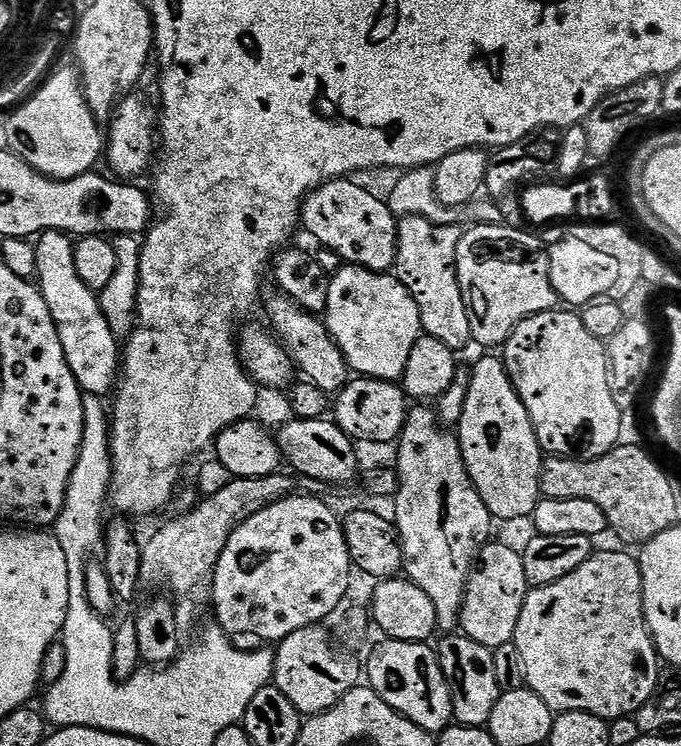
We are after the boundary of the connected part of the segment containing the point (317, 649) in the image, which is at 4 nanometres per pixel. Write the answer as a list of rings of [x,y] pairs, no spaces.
[[[323,623],[311,624],[302,630],[294,630],[285,640],[279,641],[275,649],[276,670],[274,686],[294,702],[301,717],[316,716],[330,710],[350,689],[357,687],[362,668],[342,653],[336,652],[338,644],[333,633],[324,629]]]

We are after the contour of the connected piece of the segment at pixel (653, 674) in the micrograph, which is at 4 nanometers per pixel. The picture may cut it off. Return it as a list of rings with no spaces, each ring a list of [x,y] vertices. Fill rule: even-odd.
[[[597,551],[574,574],[566,574],[566,578],[558,578],[558,582],[550,582],[541,588],[532,588],[529,591],[526,602],[522,606],[522,614],[518,618],[516,627],[515,644],[518,650],[522,650],[522,658],[526,661],[527,687],[532,689],[546,706],[550,706],[553,713],[562,712],[589,712],[598,718],[609,722],[622,719],[624,716],[632,716],[649,698],[655,694],[656,689],[662,683],[660,668],[662,661],[659,652],[656,651],[656,643],[652,641],[652,632],[648,629],[647,618],[644,616],[644,582],[643,572],[640,569],[639,559],[628,552],[600,552]]]

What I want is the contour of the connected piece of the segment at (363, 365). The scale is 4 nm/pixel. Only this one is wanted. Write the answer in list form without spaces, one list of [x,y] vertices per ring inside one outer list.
[[[345,263],[330,276],[326,313],[328,333],[348,360],[357,377],[399,381],[422,335],[418,302],[395,275]]]

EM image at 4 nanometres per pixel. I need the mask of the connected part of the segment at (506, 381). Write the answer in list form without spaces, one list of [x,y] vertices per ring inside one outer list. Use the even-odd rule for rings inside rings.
[[[496,354],[484,355],[488,356],[482,357],[473,368],[470,368],[466,406],[462,410],[462,418],[458,425],[464,465],[467,466],[470,478],[474,482],[478,494],[486,502],[493,518],[502,521],[531,516],[536,505],[542,499],[540,475],[546,453],[540,447],[530,414],[526,410],[518,390],[512,384],[512,376],[508,373],[508,367],[504,365],[503,359]]]

